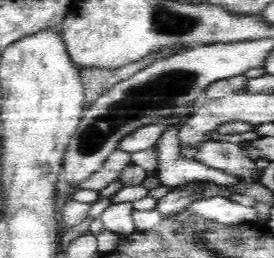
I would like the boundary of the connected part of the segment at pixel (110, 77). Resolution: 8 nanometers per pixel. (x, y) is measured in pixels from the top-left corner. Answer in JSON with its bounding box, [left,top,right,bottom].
[80,42,188,107]

